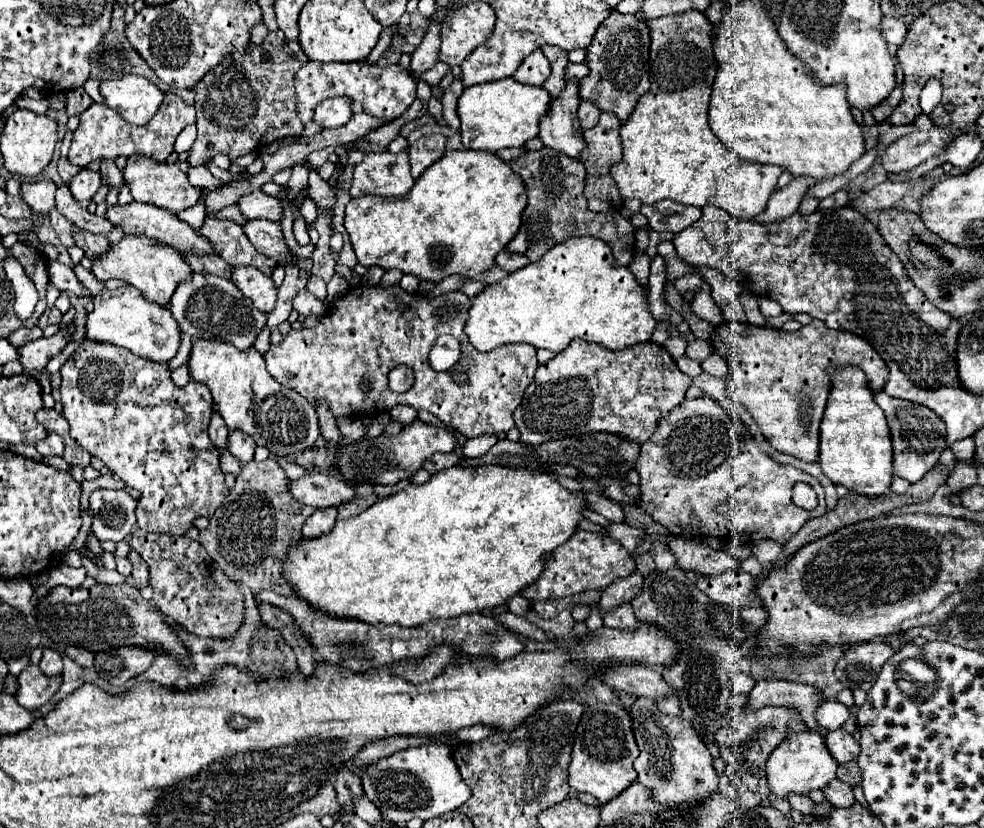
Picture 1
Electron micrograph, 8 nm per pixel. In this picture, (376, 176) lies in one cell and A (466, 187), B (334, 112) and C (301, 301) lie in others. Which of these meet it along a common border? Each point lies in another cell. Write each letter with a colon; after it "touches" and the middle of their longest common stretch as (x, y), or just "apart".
A: touches (386, 196)
B: apart
C: apart

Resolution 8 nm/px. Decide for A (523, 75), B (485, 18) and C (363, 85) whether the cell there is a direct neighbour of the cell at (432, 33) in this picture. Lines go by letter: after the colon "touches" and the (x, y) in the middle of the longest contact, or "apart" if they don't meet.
A: apart
B: touches (440, 35)
C: touches (412, 74)

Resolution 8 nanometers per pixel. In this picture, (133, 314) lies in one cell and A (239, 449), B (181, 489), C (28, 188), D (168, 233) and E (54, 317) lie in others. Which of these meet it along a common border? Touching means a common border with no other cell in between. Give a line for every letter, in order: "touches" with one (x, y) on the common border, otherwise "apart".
A: apart
B: touches (128, 349)
C: apart
D: apart
E: apart

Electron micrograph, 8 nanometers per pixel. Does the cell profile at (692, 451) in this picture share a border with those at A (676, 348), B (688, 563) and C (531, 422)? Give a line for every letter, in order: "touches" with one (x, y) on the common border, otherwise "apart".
A: apart
B: touches (685, 535)
C: touches (663, 418)

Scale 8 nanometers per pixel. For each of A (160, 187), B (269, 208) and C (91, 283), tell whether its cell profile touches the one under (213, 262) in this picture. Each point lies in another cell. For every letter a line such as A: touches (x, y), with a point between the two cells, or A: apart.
A: apart
B: apart
C: apart

